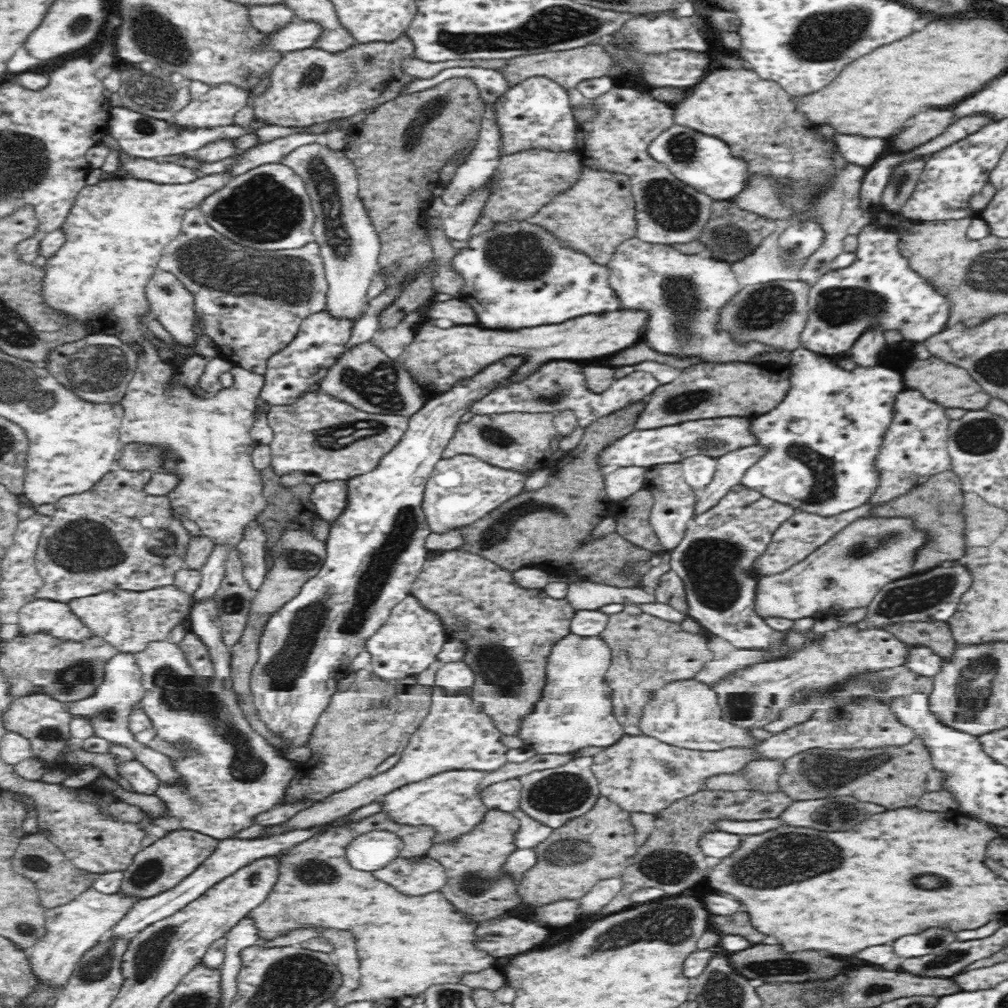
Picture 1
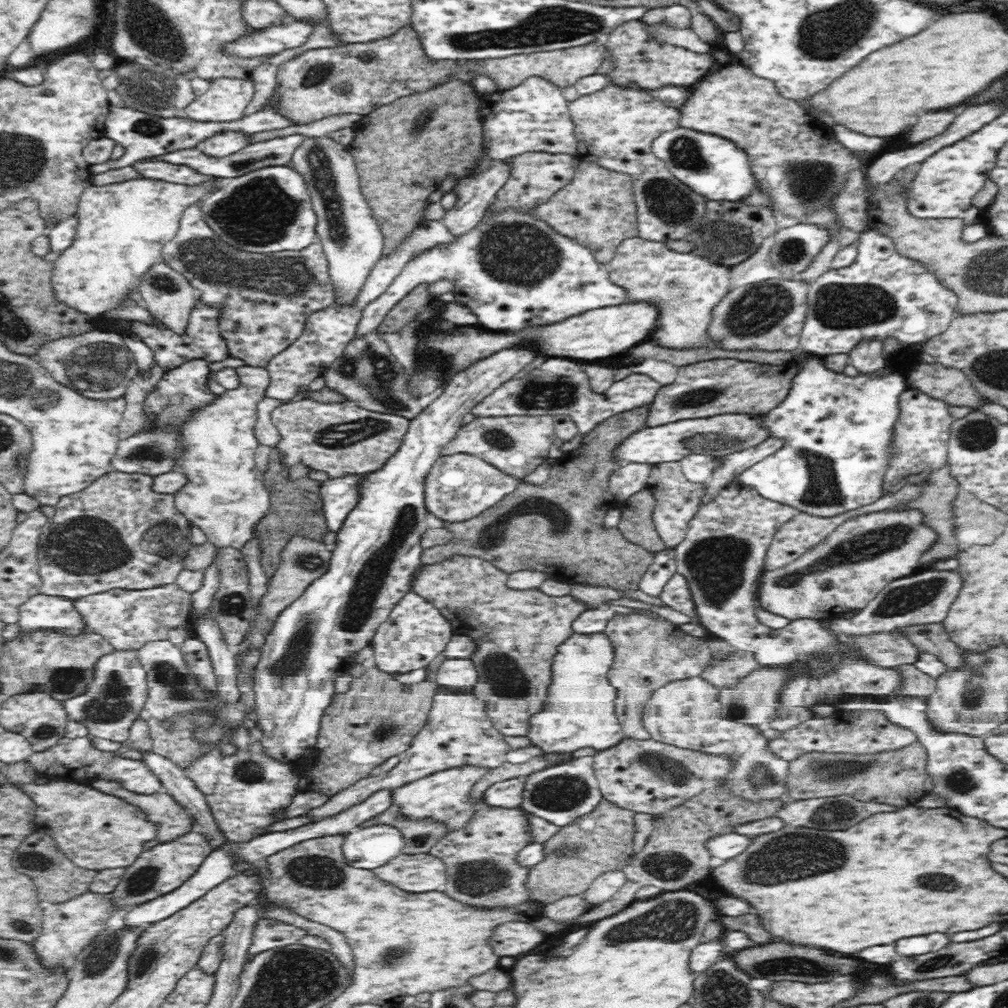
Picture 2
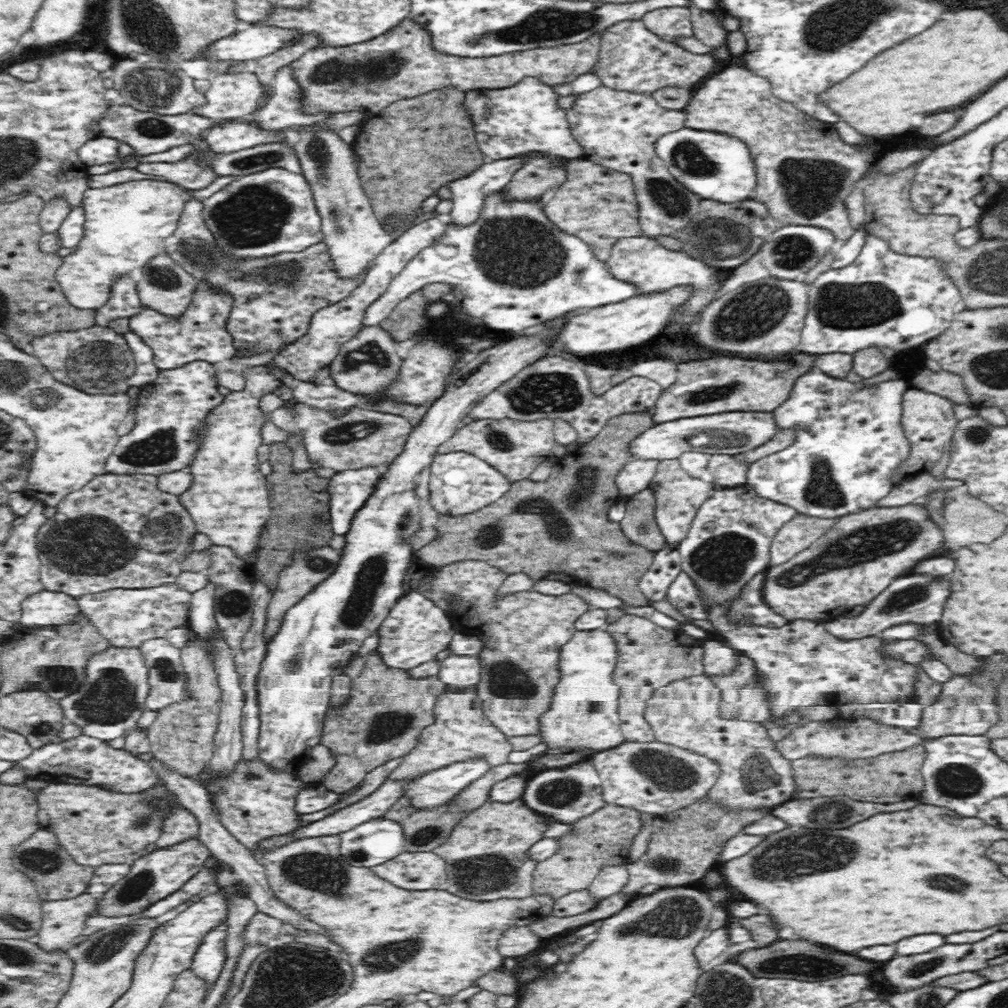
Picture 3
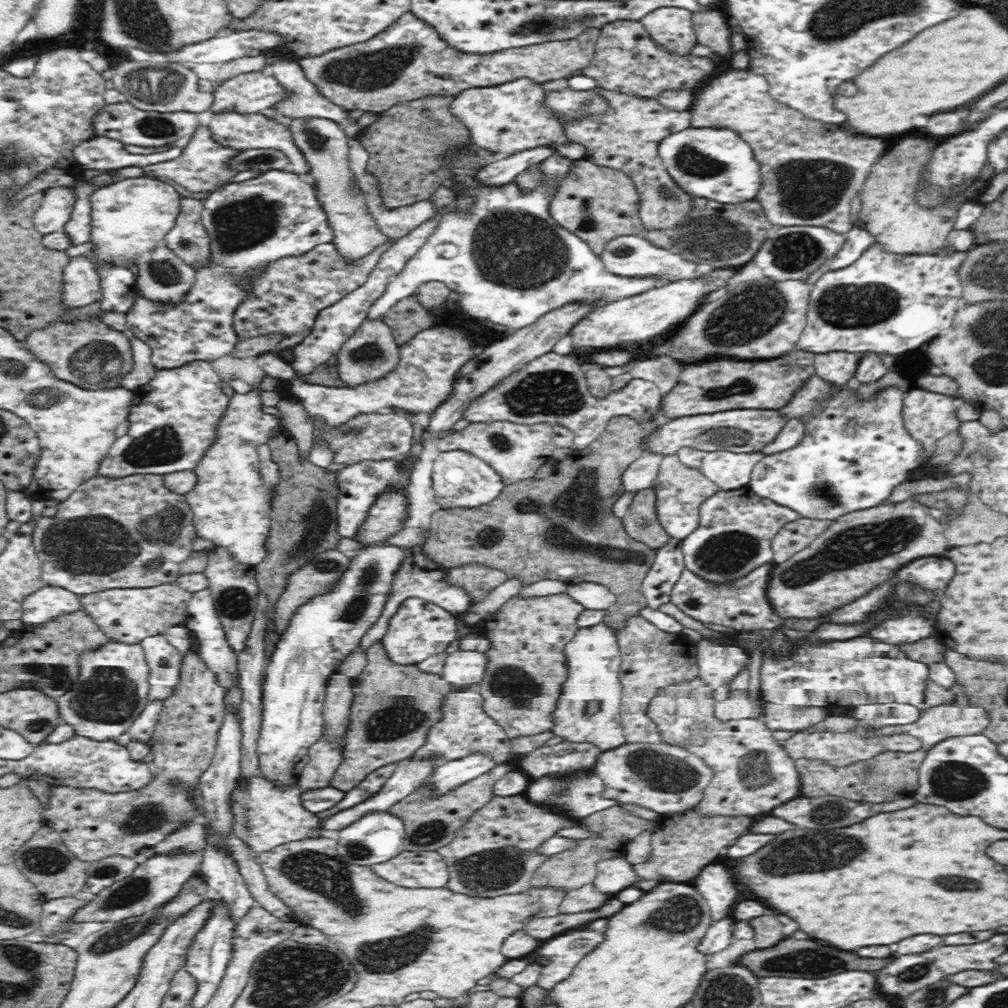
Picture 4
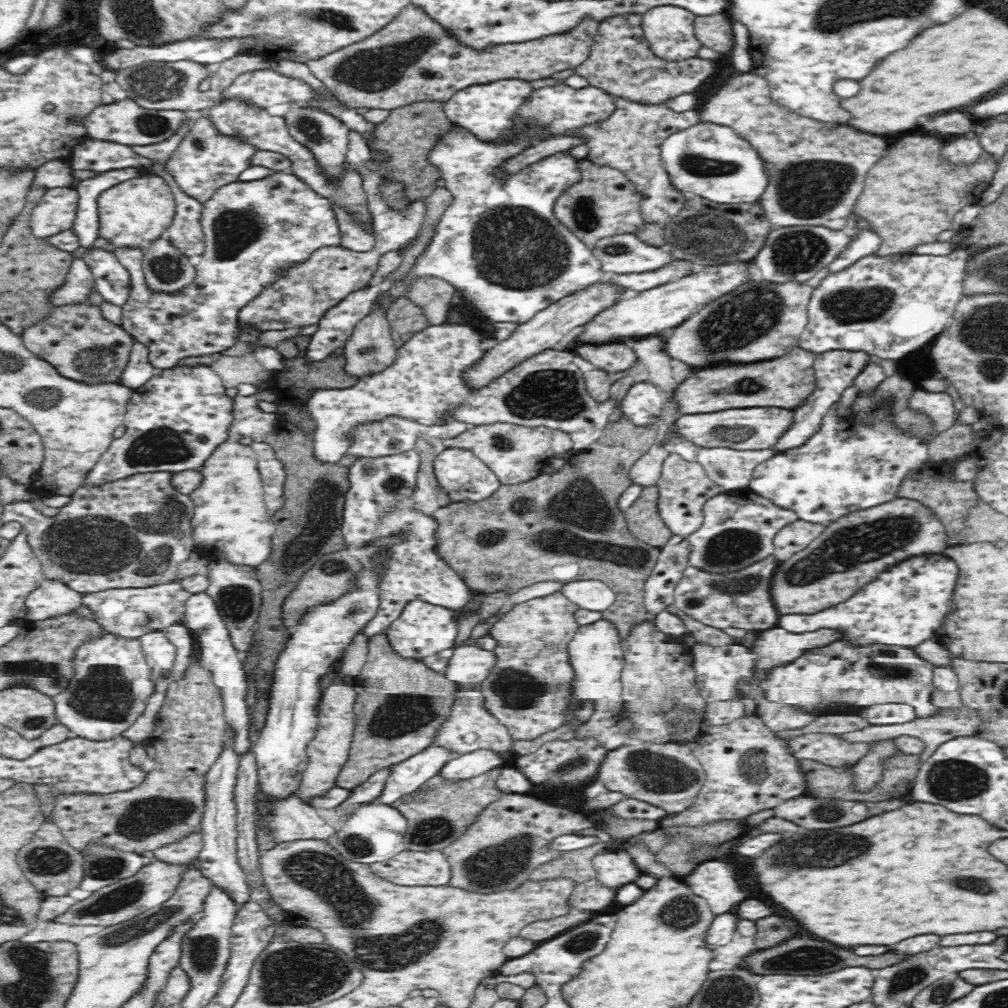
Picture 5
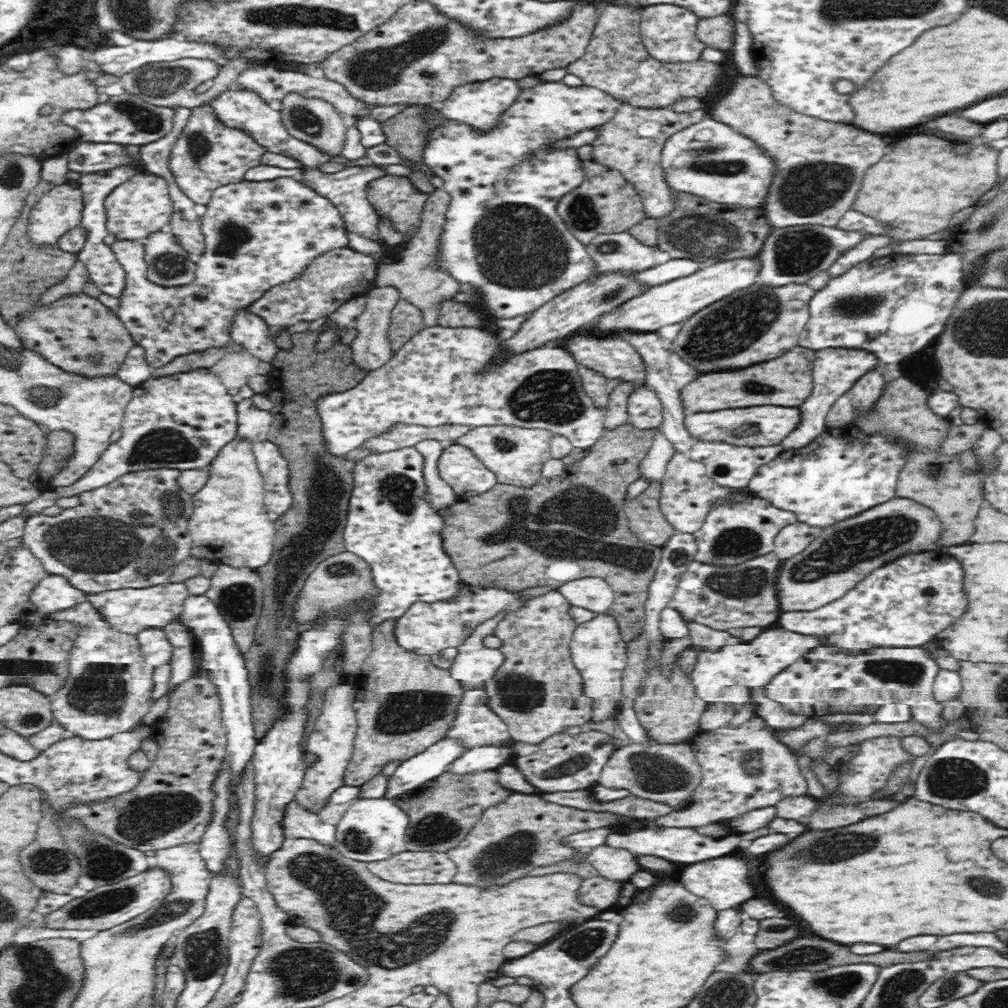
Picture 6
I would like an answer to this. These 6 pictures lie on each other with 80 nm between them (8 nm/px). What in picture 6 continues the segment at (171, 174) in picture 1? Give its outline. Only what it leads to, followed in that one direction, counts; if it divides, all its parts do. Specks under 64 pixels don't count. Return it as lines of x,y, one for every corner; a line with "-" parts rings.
211,102
190,109
190,116
178,134
169,156
169,169
175,183
190,200
207,205
212,193
225,184
242,182
244,174
261,164
267,148
258,144
247,132
223,126
215,116

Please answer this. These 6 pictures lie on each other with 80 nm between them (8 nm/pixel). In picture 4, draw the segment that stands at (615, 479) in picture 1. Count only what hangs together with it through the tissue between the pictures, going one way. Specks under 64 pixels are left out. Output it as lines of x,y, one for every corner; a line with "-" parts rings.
644,450
644,454
631,462
622,474
625,491
637,493
640,490
653,488
663,458
663,454

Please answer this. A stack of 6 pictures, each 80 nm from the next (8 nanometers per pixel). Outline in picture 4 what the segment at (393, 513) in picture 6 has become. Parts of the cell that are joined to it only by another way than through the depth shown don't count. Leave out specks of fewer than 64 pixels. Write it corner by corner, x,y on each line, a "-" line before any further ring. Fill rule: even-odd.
397,458
386,460
362,460
361,463
348,465
338,471
337,480
339,497
336,508
336,522
338,532
343,538
353,539
358,527
366,520
371,505
375,503
379,494
386,493
391,489
403,489
411,483
411,472
399,470
-
425,540
424,542
420,542
420,544
414,544
414,546
406,546
404,548
405,560
401,564
400,570
396,572
396,578
393,579
392,594
384,602
384,608
382,608
382,614
380,614
378,620
360,638
359,645
365,650
366,648
370,648
371,644
382,640
382,637
388,629
390,619
396,614
402,601
407,598
421,597
422,600
430,601
432,604
441,606
455,616
465,613
472,604
470,595
462,587
451,586
451,583
448,583
447,579
444,578
447,575
447,569
435,563
434,560
425,554
423,551

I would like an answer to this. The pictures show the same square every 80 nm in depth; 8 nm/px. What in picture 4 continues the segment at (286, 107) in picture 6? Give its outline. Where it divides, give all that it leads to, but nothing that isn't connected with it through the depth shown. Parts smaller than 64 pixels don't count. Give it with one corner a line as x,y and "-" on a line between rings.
306,116
291,118
289,130
296,147
307,160
318,200
327,214
327,224
332,230
332,242
340,257
348,264
374,253
388,237
377,227
377,221
365,201
365,193
356,183
349,165
349,137
344,127
329,118

